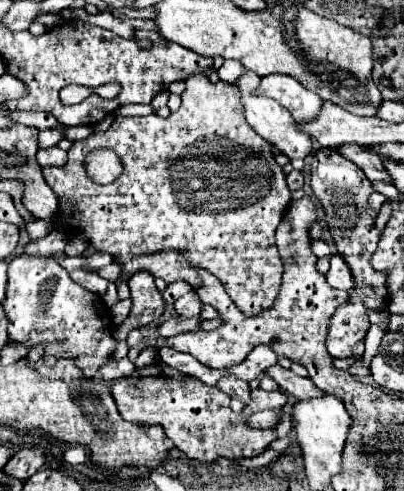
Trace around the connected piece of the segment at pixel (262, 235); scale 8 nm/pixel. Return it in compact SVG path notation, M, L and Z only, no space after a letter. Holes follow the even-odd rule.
M203 73L199 75L191 75L189 79L185 79L185 91L181 93L181 107L179 111L171 113L169 117L159 117L159 115L147 115L147 117L117 117L111 127L107 131L93 131L85 141L75 141L73 147L69 149L69 161L63 167L45 167L43 169L43 177L49 183L49 187L55 191L57 197L61 199L69 199L75 205L73 211L73 221L71 225L77 229L79 233L85 233L85 237L89 237L89 243L97 249L97 251L105 251L111 253L115 257L117 263L127 263L129 259L143 255L143 253L155 253L161 249L177 249L177 251L189 251L189 261L195 263L197 267L207 269L209 273L213 273L215 277L219 277L219 281L223 283L225 291L229 293L229 297L233 299L233 303L245 313L245 315L257 315L261 313L261 309L269 309L269 305L273 305L275 297L277 297L277 289L281 283L281 257L275 245L275 229L291 201L291 191L285 183L285 173L283 169L277 165L273 153L271 153L273 145L269 141L265 141L255 129L251 129L251 125L241 117L241 101L237 97L237 87L229 85L225 81L219 83L211 83L209 77L205 77ZM97 147L107 147L113 149L115 153L119 153L121 163L123 163L123 173L119 175L119 179L115 183L109 185L97 185L93 183L93 179L87 175L85 169L85 157L95 151Z

